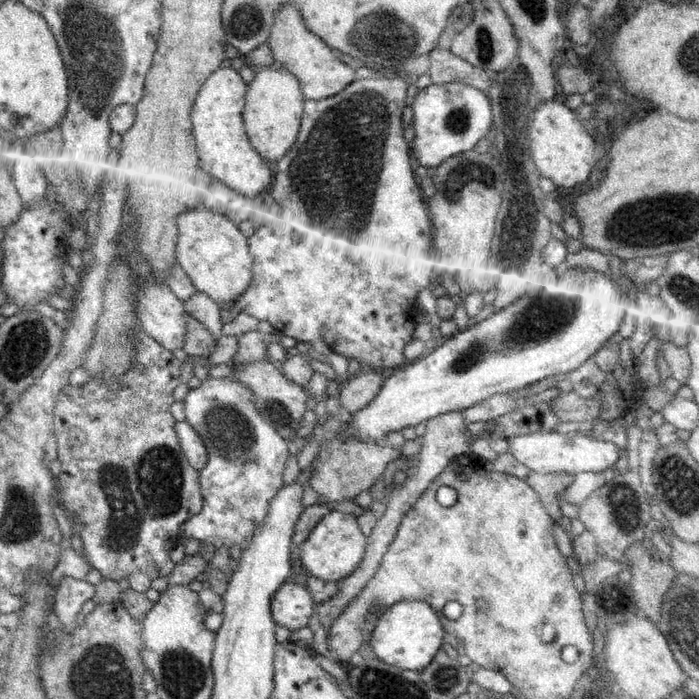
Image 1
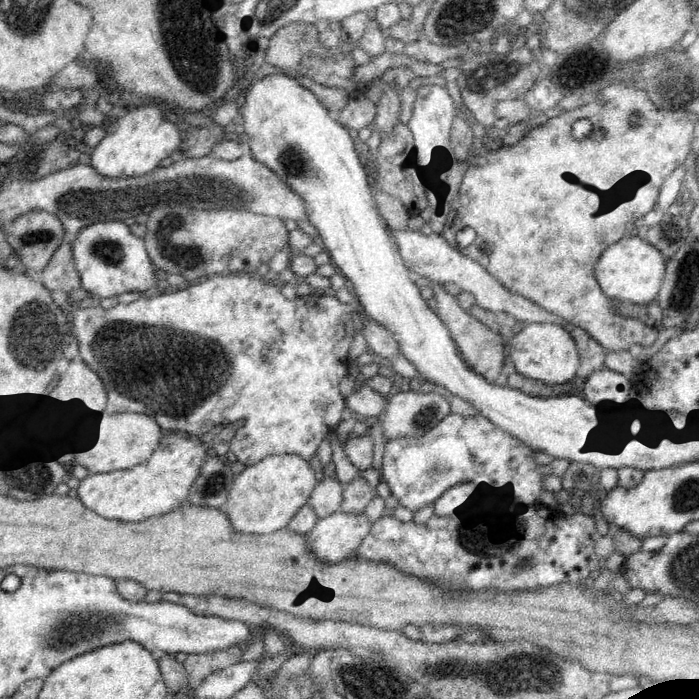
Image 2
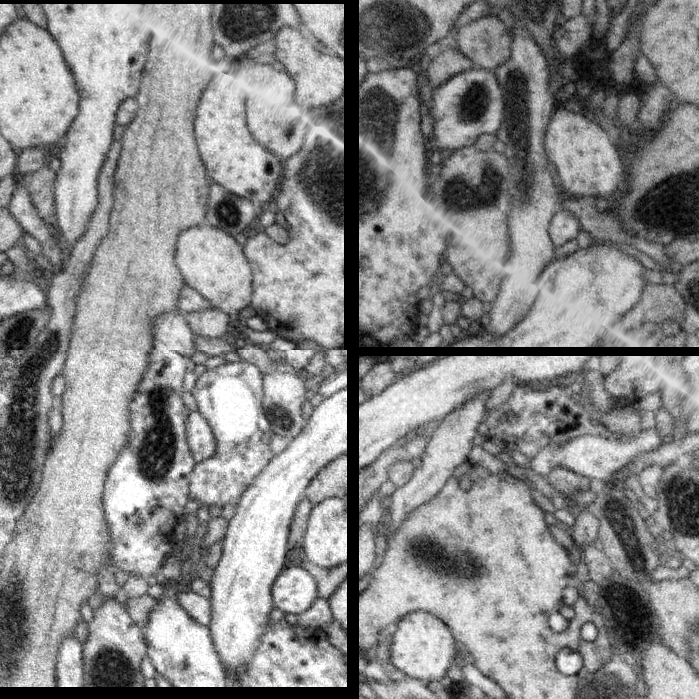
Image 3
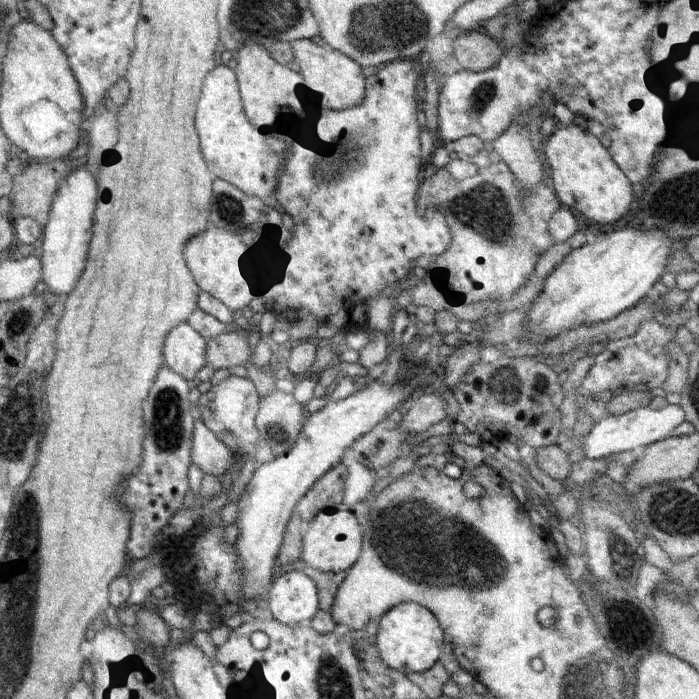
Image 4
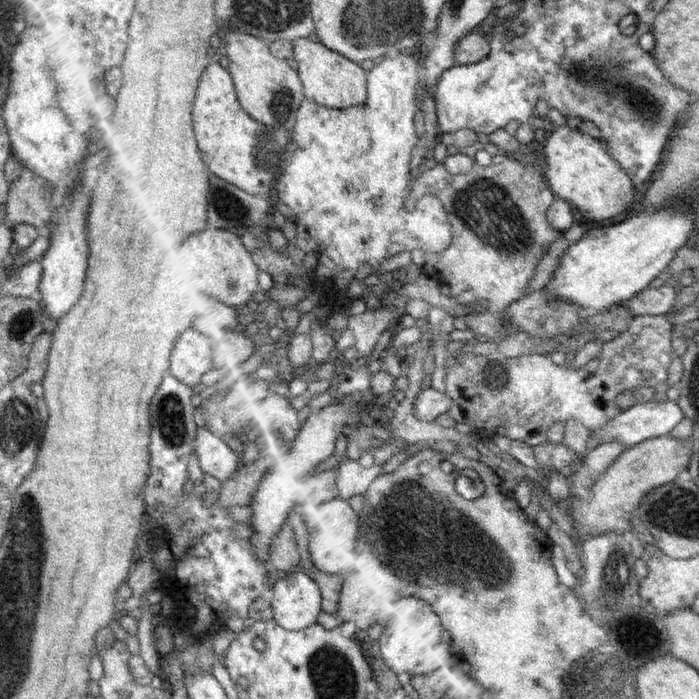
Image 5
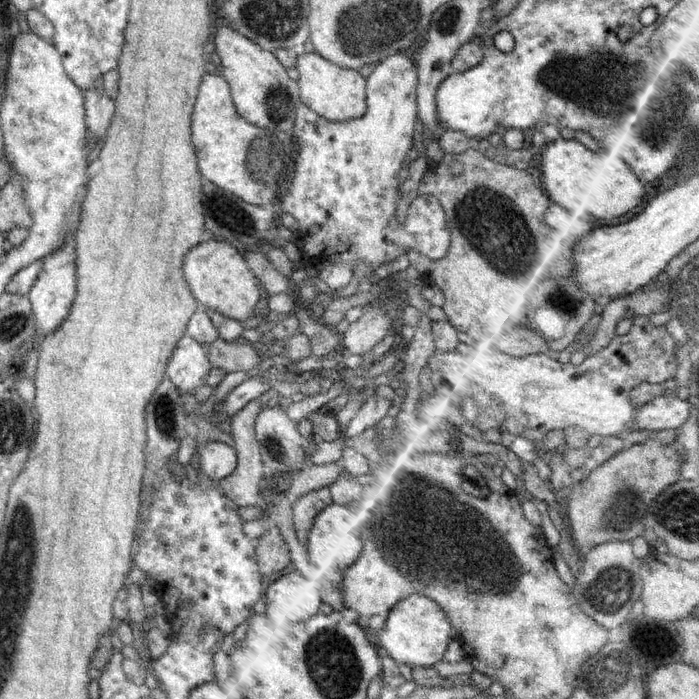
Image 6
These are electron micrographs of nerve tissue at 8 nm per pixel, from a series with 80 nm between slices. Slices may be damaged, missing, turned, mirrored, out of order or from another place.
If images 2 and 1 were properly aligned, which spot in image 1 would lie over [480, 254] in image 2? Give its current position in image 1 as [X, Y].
[439, 488]

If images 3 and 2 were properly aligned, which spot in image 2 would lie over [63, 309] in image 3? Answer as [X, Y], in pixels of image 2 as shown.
[326, 639]

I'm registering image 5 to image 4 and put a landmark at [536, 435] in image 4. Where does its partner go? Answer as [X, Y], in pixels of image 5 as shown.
[534, 431]

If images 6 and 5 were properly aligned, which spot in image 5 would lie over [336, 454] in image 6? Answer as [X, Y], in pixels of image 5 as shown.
[337, 445]

